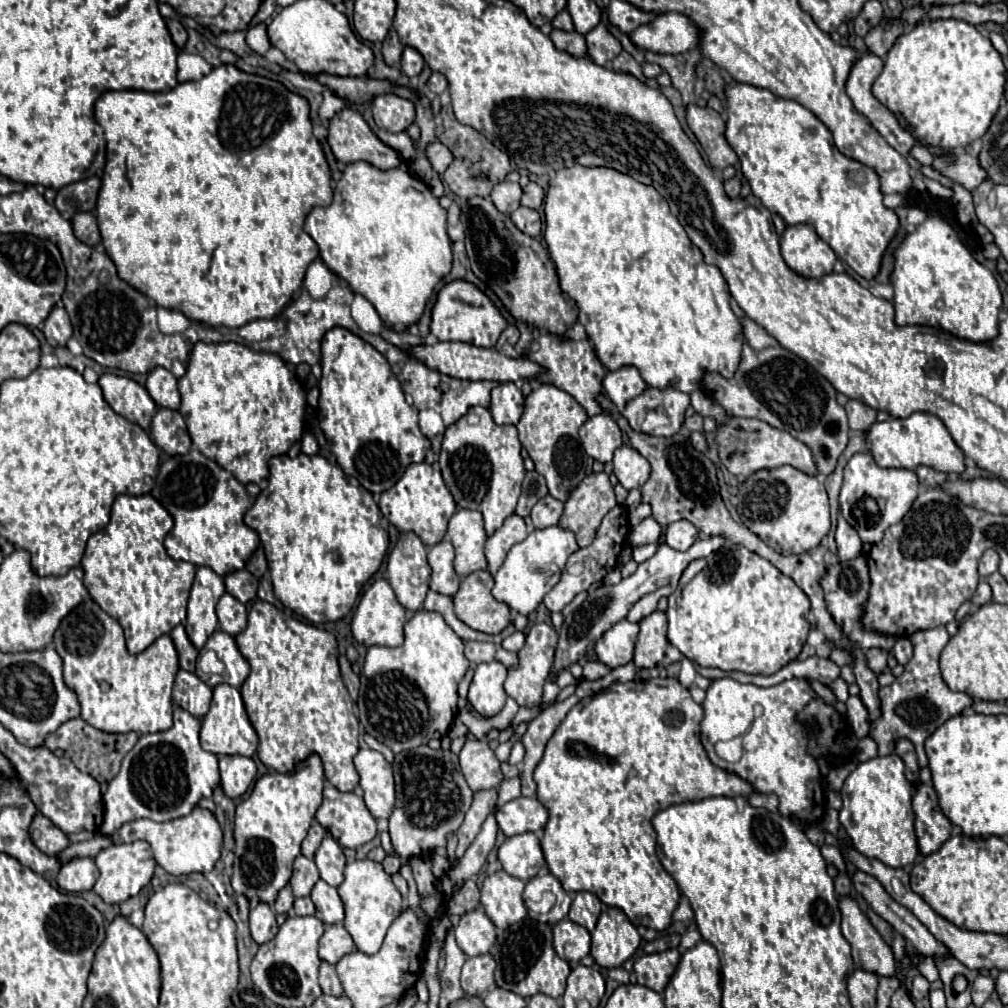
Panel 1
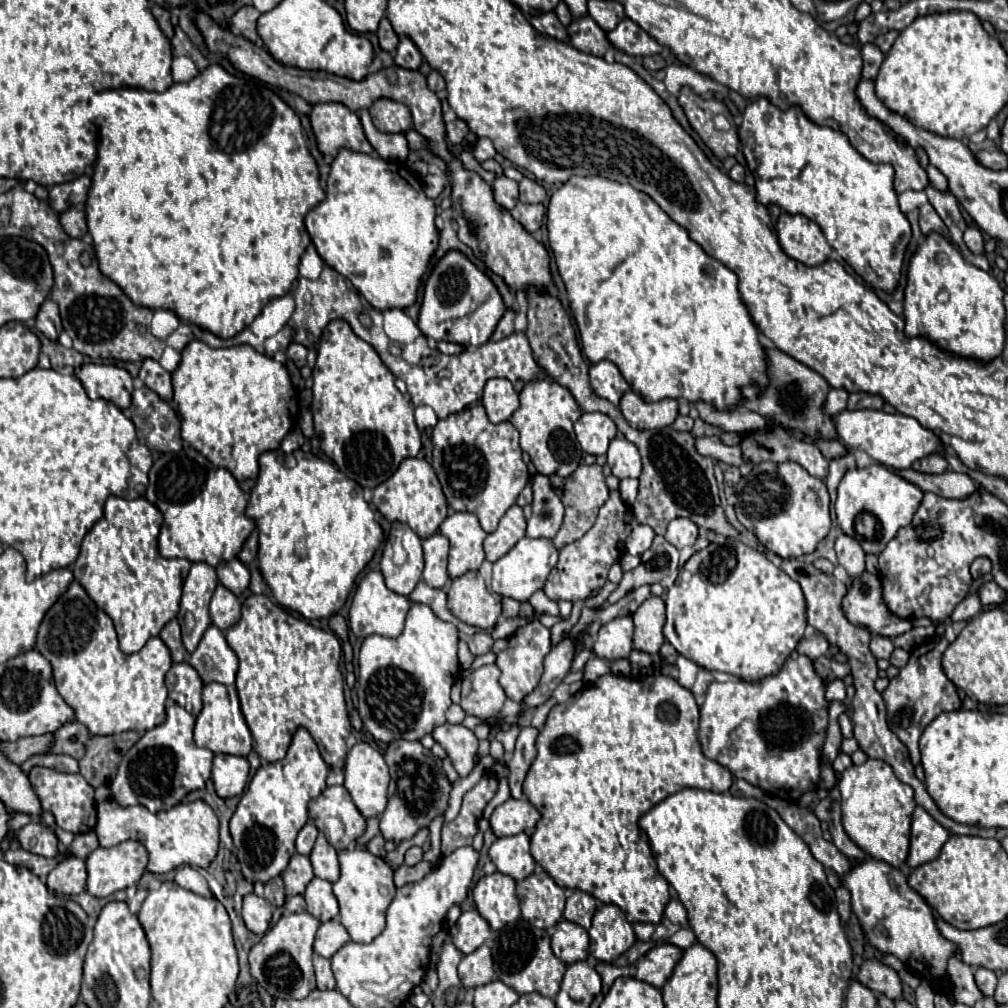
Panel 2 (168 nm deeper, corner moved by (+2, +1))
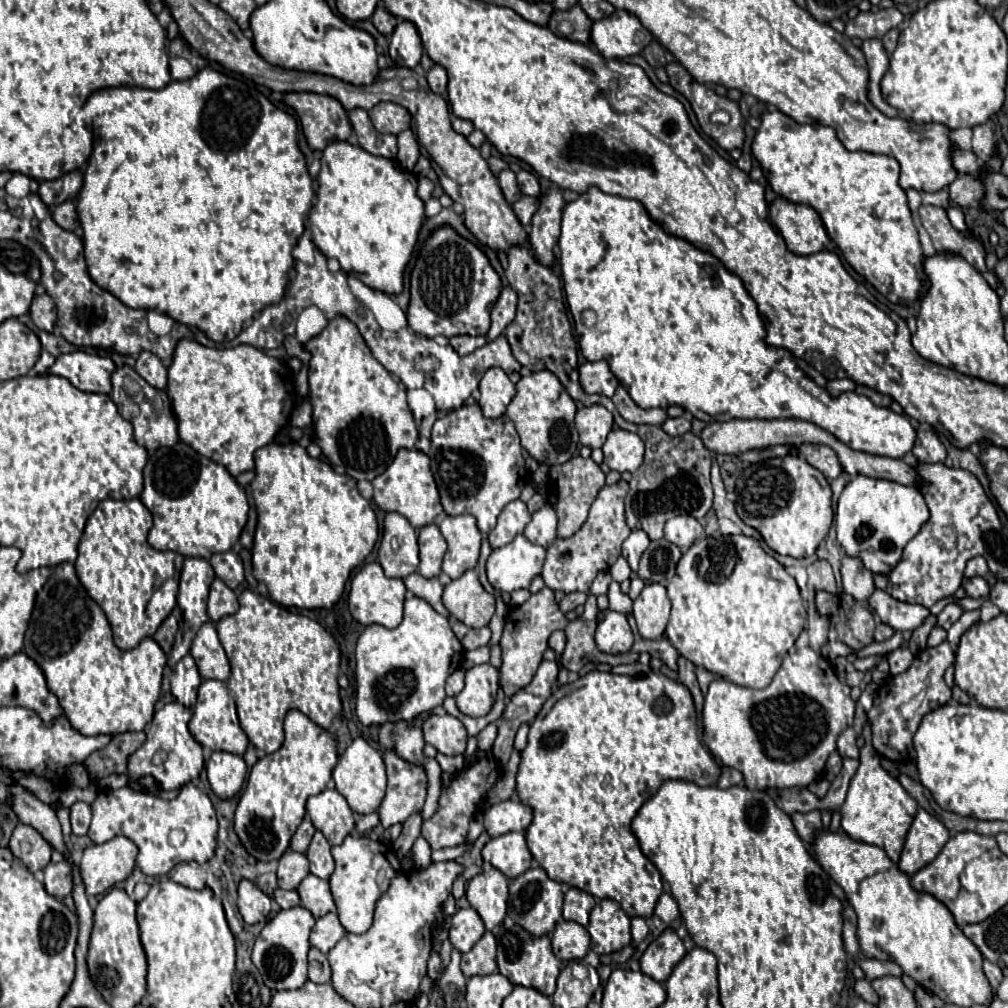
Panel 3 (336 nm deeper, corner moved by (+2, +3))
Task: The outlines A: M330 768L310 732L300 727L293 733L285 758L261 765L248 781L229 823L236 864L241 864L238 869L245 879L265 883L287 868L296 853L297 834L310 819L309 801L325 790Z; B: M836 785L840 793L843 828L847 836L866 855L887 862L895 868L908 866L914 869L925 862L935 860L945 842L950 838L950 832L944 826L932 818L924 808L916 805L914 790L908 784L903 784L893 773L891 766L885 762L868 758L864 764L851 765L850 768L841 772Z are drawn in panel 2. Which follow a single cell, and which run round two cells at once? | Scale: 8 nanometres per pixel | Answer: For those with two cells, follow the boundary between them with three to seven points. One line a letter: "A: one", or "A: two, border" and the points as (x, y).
A: one
B: two, border (916, 805), (911, 815), (910, 838), (905, 865)

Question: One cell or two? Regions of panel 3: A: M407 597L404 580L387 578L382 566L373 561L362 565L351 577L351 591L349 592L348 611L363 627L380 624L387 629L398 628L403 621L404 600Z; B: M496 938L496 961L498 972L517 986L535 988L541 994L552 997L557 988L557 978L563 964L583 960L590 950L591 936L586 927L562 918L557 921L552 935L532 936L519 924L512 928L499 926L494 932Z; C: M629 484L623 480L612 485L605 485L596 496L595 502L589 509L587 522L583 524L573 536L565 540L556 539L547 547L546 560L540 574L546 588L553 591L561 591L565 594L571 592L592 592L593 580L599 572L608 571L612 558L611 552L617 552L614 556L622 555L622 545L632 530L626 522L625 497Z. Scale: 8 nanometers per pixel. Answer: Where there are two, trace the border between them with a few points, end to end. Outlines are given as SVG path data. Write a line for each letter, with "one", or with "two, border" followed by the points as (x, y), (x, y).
A: one
B: two, border (550, 935), (551, 951), (563, 963)
C: one

